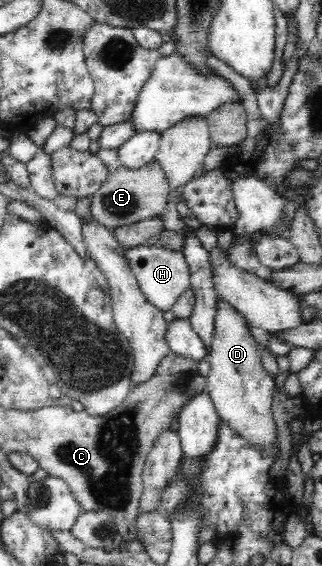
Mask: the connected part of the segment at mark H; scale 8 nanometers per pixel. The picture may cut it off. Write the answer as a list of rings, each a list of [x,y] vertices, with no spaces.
[[[139,245],[127,249],[124,258],[135,273],[141,293],[146,296],[147,302],[163,312],[171,310],[179,296],[190,288],[190,268],[181,251],[164,249],[161,245],[148,247]]]

